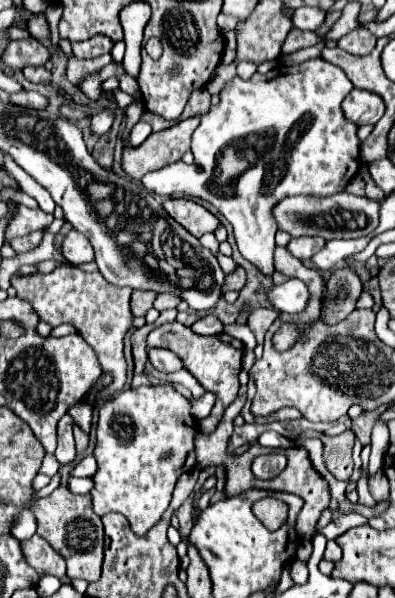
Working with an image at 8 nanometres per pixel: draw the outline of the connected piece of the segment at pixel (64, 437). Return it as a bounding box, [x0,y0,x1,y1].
[54,414,76,464]

